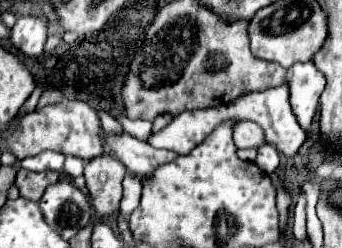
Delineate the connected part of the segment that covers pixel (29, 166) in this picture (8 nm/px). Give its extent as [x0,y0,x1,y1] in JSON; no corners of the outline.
[20,152,64,172]

